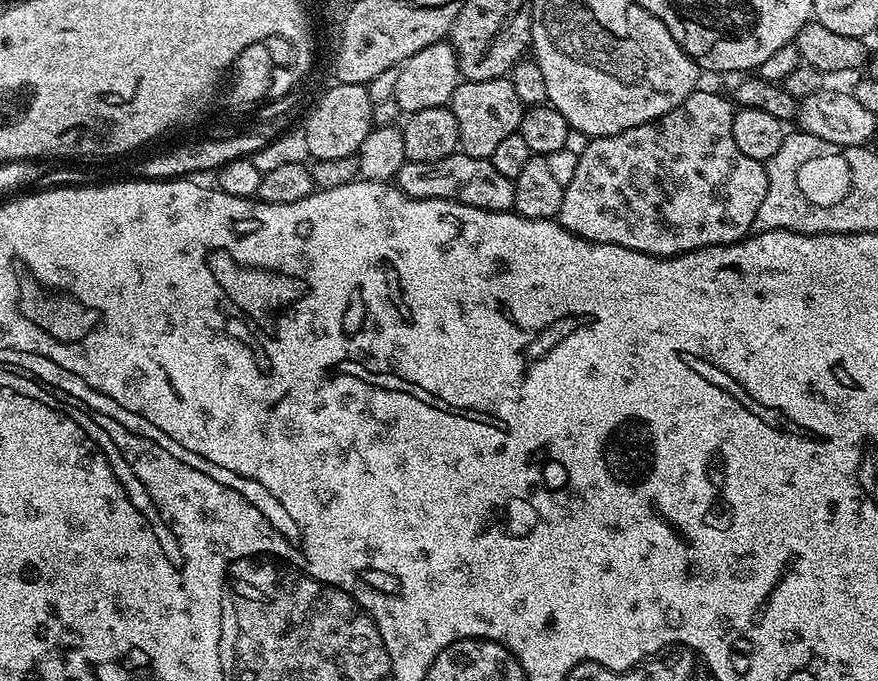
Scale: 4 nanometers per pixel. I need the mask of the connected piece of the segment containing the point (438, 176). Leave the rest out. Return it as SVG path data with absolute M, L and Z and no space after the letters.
M459 150L438 162L408 160L398 170L394 183L412 200L453 200L491 212L514 209L514 182L506 178L506 174L494 170L491 159L470 158L470 154Z

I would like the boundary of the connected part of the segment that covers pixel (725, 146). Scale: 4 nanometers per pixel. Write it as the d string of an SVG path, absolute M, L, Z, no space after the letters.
M697 90L691 92L687 98L674 110L670 110L665 116L646 122L642 126L634 126L630 130L622 130L613 136L594 136L587 141L584 149L578 152L578 170L574 170L574 178L564 185L564 197L558 217L559 224L567 232L572 232L584 240L592 240L595 244L613 244L614 246L626 246L630 250L645 252L651 256L680 256L683 252L693 252L699 248L709 248L719 244L737 244L745 239L753 231L758 206L762 206L762 198L766 198L768 189L768 169L761 161L754 158L746 158L742 150L734 142L734 130L732 129L732 117L734 104L727 95L719 96L716 92L703 92Z

